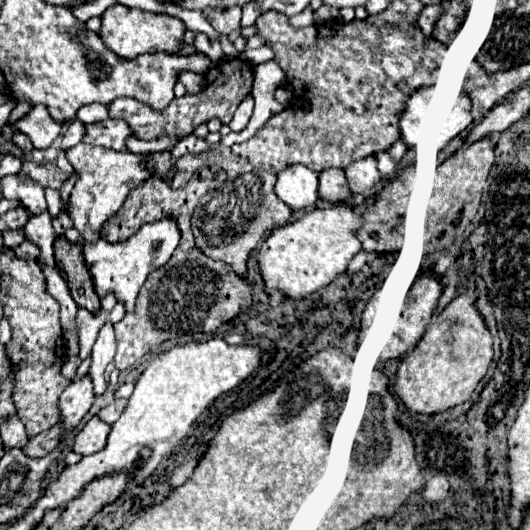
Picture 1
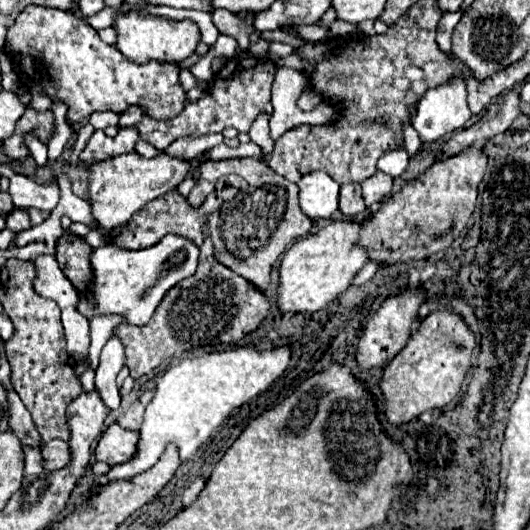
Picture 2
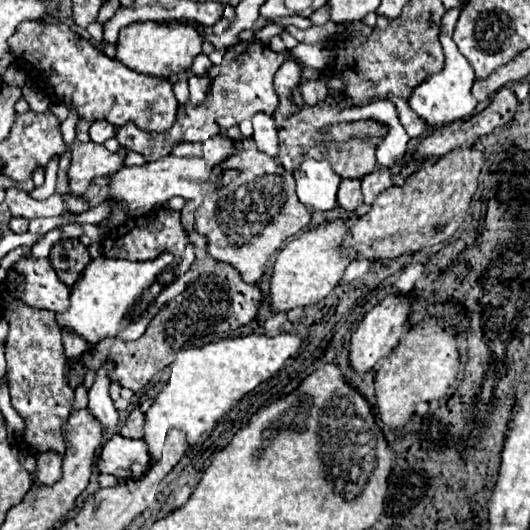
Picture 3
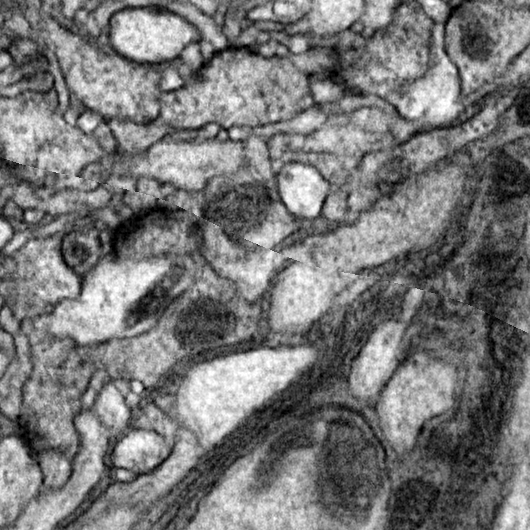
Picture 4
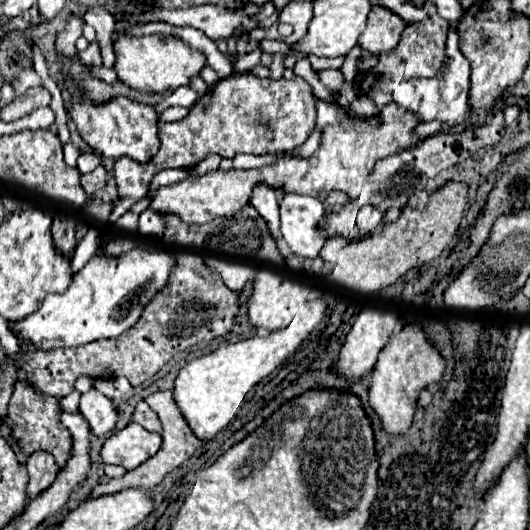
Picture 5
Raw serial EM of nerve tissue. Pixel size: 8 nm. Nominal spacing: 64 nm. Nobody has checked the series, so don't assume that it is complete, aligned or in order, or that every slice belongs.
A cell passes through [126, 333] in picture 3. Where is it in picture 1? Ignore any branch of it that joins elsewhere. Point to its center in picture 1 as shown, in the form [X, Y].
[124, 269]

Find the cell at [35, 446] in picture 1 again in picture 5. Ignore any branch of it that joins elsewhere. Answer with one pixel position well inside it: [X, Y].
[43, 469]

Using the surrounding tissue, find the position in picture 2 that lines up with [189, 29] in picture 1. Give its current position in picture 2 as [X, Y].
[200, 34]

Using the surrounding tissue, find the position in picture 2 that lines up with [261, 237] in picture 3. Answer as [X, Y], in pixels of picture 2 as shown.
[259, 247]

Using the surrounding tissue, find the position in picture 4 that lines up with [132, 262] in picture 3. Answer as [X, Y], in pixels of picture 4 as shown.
[145, 255]

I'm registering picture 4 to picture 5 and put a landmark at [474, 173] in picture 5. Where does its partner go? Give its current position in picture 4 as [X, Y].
[462, 165]

